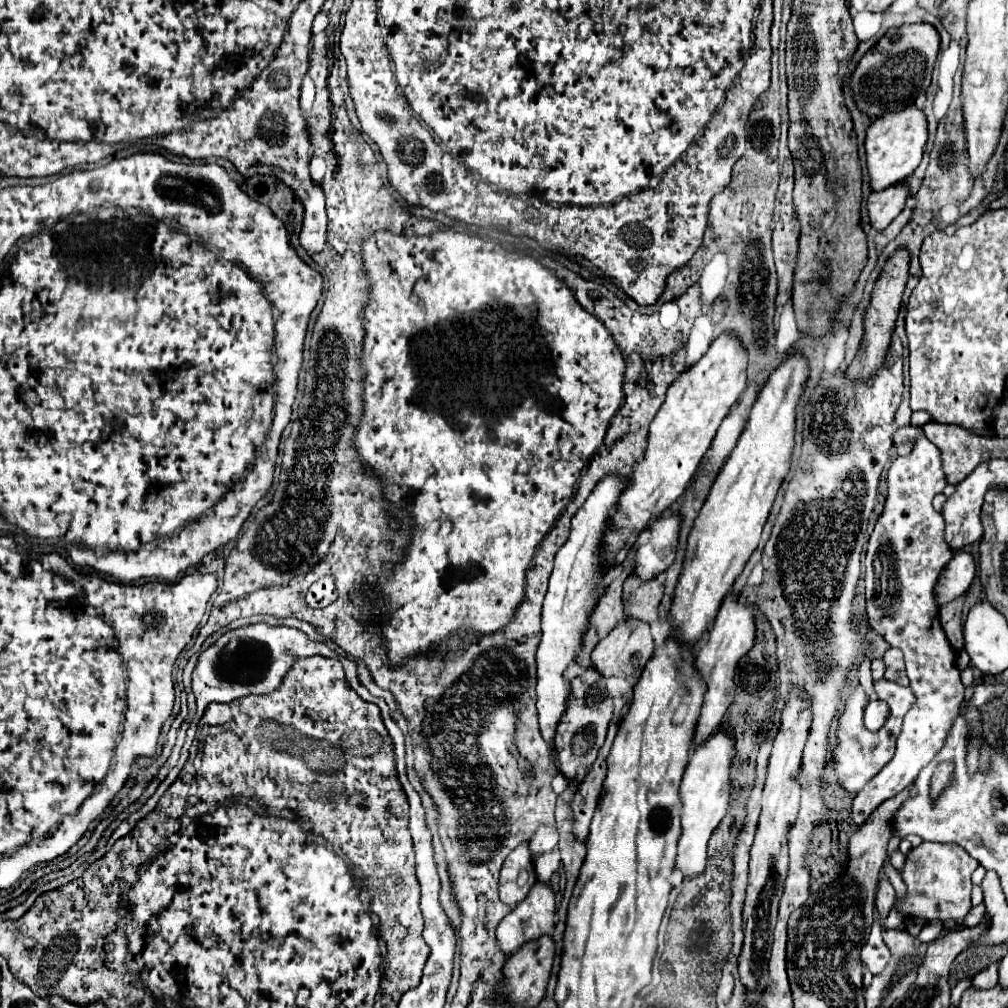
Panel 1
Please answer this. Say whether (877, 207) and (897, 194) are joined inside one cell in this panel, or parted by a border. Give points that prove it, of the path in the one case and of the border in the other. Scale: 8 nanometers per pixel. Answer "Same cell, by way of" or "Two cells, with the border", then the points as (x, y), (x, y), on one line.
Same cell, by way of (875, 209), (880, 216)

